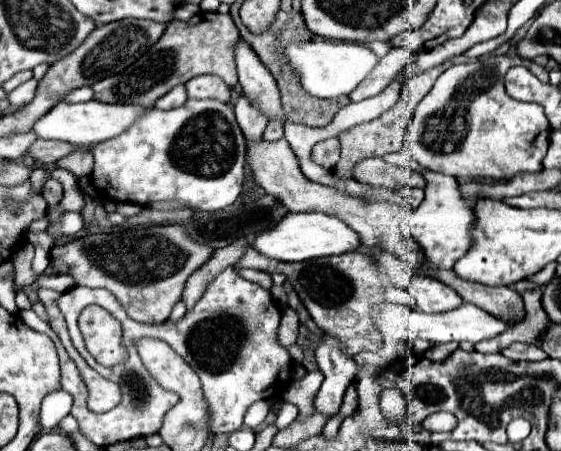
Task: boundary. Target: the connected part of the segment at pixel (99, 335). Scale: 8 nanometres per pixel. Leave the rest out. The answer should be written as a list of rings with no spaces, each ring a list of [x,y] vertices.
[[[87,308],[87,312],[79,316],[79,330],[83,334],[87,350],[93,354],[93,358],[99,364],[103,364],[103,366],[115,366],[115,364],[119,364],[119,362],[125,360],[127,352],[121,346],[121,334],[123,334],[121,326],[113,318],[113,314],[109,314],[107,310],[103,310],[103,308]]]

